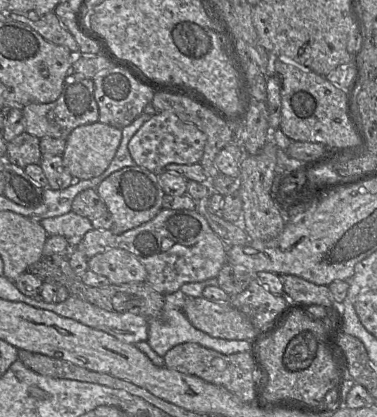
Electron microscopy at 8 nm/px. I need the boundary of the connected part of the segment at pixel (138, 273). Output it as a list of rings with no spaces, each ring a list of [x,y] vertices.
[[[118,248],[108,249],[88,259],[88,269],[105,276],[110,284],[145,282],[147,271],[132,253]]]

